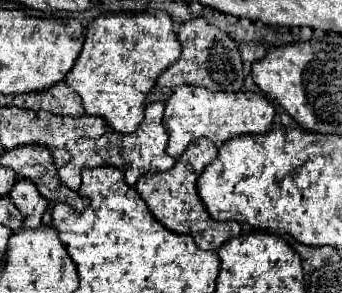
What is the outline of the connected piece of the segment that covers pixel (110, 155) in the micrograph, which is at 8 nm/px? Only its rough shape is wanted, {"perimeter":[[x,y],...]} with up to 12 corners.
{"perimeter":[[164,104],[146,106],[132,134],[70,142],[58,170],[78,190],[86,166],[116,166],[134,186],[148,170],[170,170]]}

